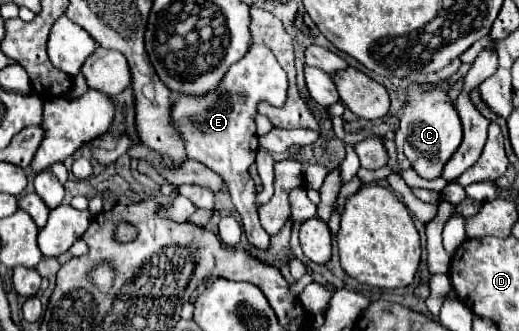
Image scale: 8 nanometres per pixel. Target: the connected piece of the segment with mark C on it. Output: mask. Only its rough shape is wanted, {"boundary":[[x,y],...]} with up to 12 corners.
{"boundary":[[439,82],[411,84],[401,116],[405,156],[441,176],[463,128]]}

